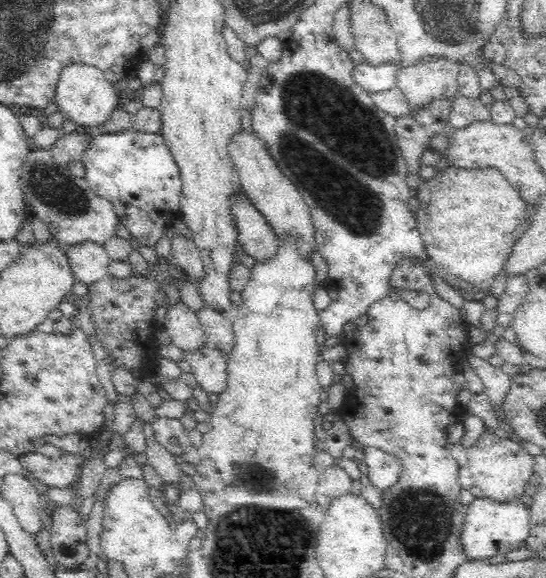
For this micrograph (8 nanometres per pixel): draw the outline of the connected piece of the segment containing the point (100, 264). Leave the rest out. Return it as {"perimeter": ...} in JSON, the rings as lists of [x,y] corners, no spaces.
{"perimeter":[[[83,243],[66,248],[70,269],[76,283],[95,285],[97,281],[107,276],[110,259],[104,246],[93,243]]]}

